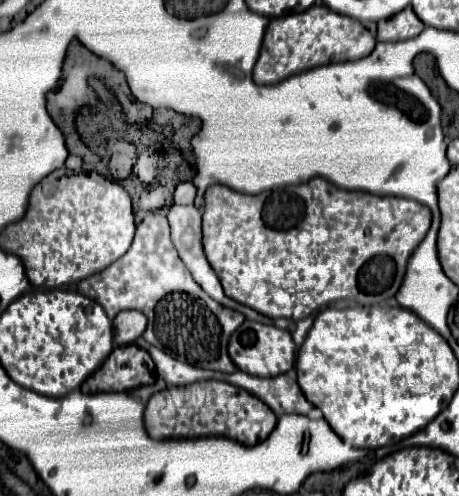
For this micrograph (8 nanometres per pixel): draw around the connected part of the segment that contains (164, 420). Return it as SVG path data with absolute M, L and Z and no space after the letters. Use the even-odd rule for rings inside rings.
M200 380L180 388L164 388L156 392L144 410L146 432L152 438L198 438L226 436L244 446L264 442L276 426L276 414L260 398L220 380Z

